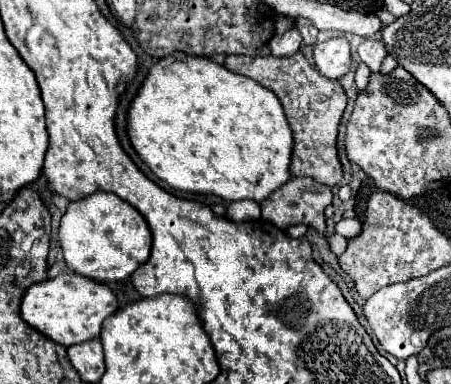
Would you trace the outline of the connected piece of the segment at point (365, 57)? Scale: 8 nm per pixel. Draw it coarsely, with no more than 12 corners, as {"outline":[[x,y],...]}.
{"outline":[[365,39],[357,53],[361,61],[379,71],[387,51],[383,41]]}

